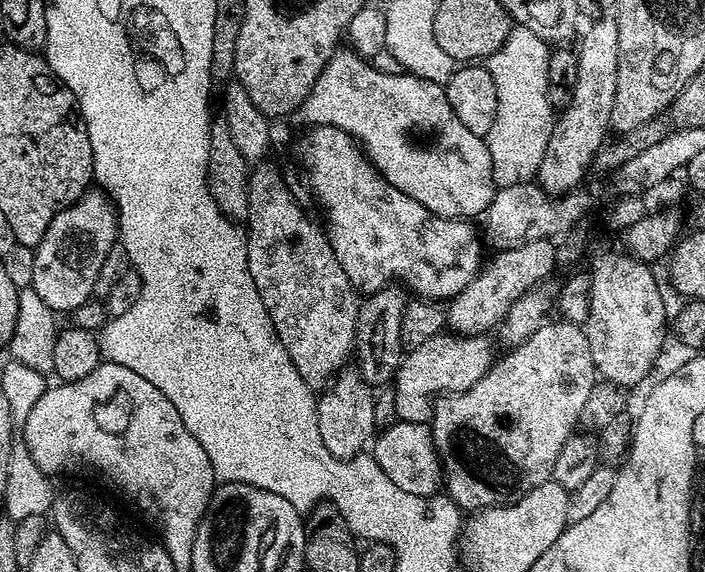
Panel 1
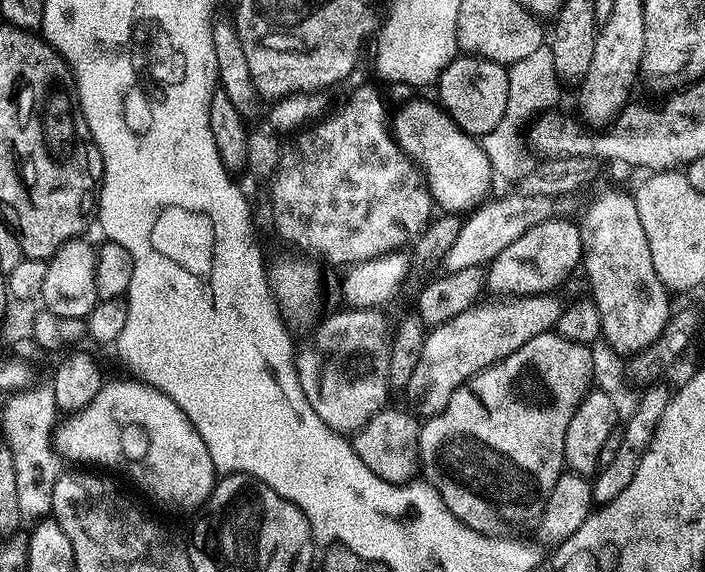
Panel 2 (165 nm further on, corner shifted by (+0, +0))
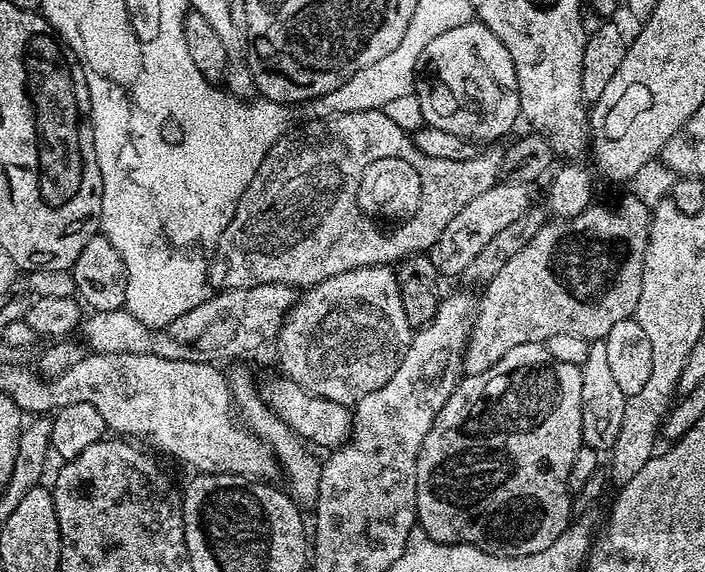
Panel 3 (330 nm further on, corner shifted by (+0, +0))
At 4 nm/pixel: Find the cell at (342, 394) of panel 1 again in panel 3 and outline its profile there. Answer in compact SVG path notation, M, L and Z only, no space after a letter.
M375 264L358 270L346 270L346 274L334 274L334 278L326 278L307 289L297 299L296 305L289 310L288 317L284 319L284 325L281 326L280 333L276 336L274 347L280 351L280 364L284 367L281 369L283 375L288 379L298 382L298 386L302 386L312 396L321 396L330 402L355 406L366 394L378 390L378 386L386 386L386 382L390 382L390 378L394 378L394 370L398 370L400 358L413 335L413 325L408 323L406 310L402 310L402 294L398 290L395 271L383 264Z

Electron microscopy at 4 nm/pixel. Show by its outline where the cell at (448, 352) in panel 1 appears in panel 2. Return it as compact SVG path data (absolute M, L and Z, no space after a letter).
M539 294L488 298L492 300L477 302L456 318L433 327L422 346L418 366L414 366L414 374L410 374L406 395L413 404L411 407L424 418L438 415L452 395L465 387L472 377L526 346L530 338L553 331L562 311L562 305L554 297L552 294Z

